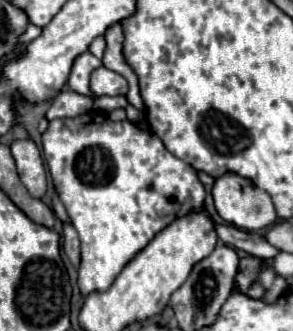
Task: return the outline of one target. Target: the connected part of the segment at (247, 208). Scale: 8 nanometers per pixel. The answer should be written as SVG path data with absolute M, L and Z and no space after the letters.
M225 174L221 178L215 180L215 186L213 186L213 200L215 200L215 208L217 208L217 214L227 222L227 224L233 224L241 230L247 230L247 232L261 232L265 228L269 228L271 224L277 222L277 212L275 212L275 206L271 202L271 196L257 188L251 180L247 178L241 178L237 174Z

